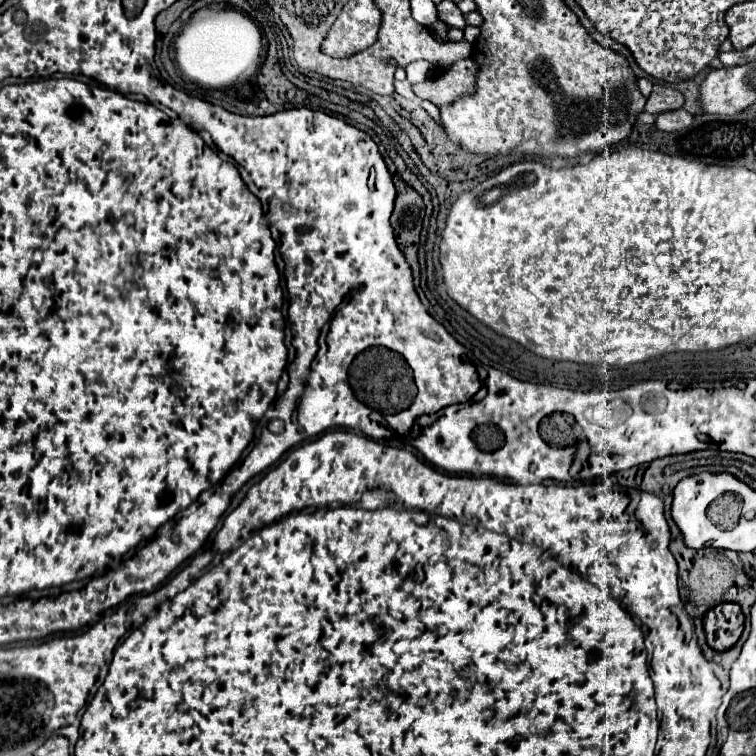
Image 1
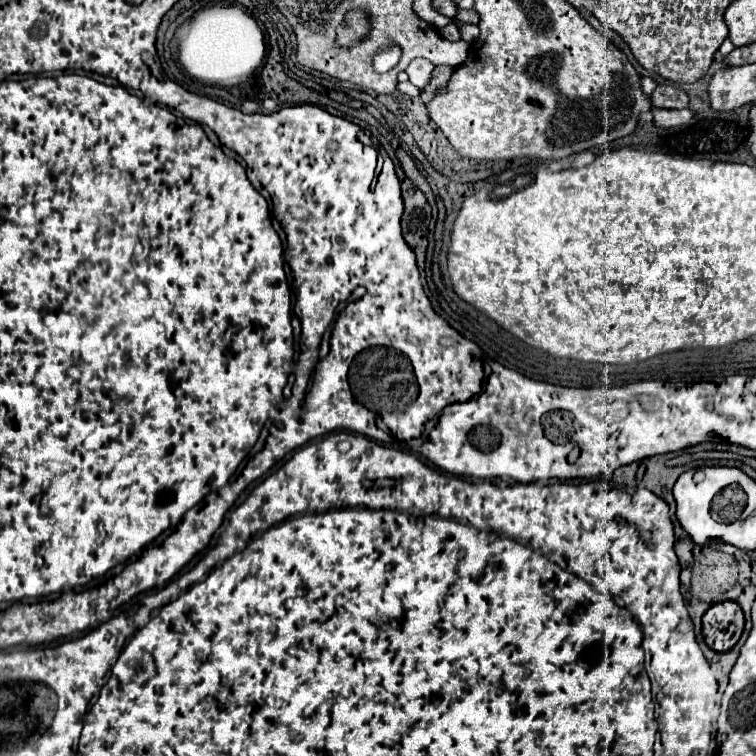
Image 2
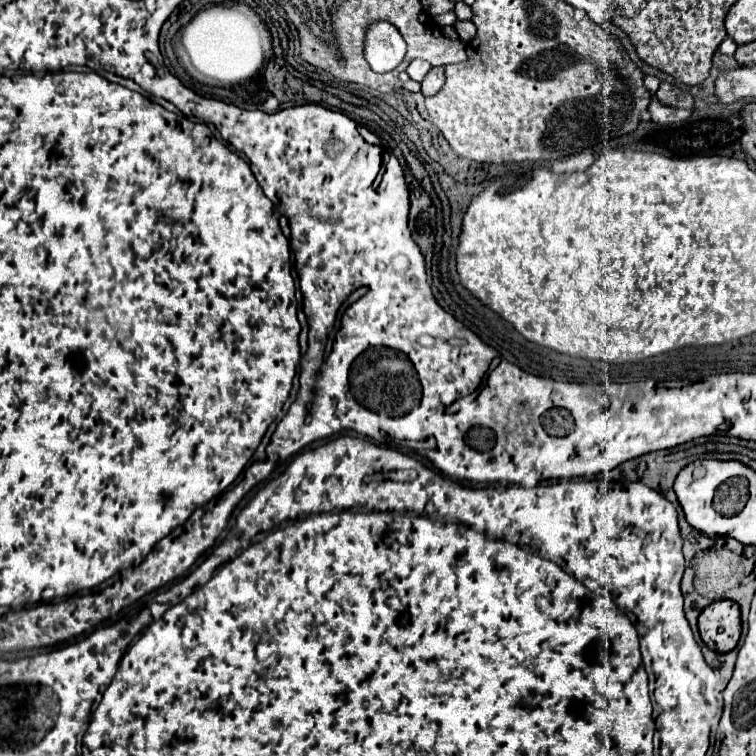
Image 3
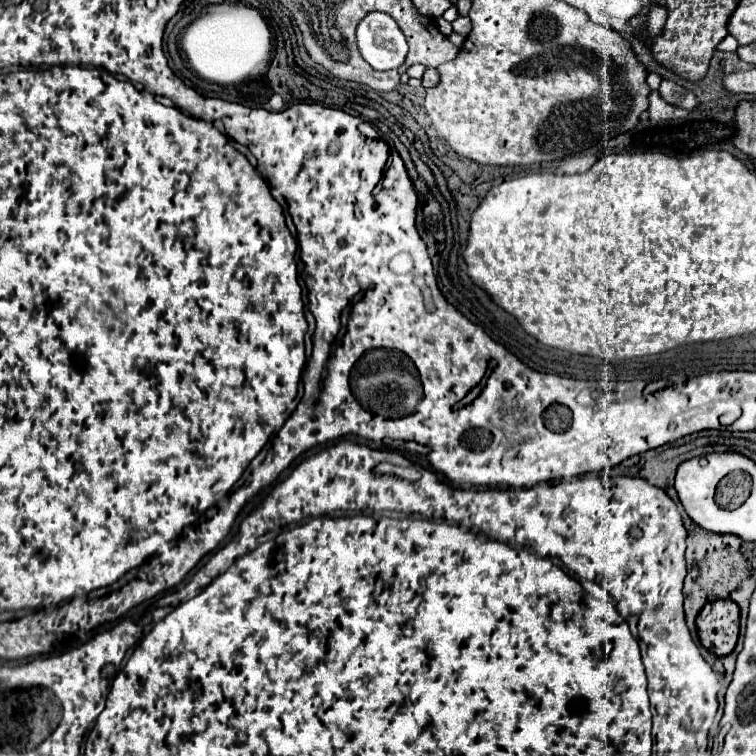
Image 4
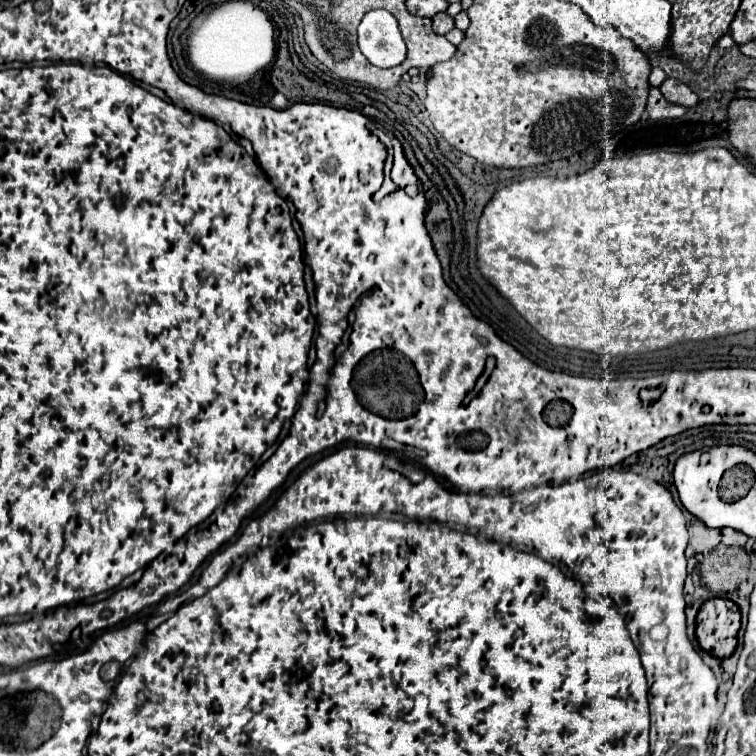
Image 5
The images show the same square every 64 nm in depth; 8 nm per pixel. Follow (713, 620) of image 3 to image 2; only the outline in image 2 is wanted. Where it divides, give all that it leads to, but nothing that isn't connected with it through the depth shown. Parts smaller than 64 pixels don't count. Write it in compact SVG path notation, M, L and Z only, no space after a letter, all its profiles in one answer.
M724 601L708 608L702 618L702 634L706 644L716 652L728 652L744 630L742 608L734 601Z

